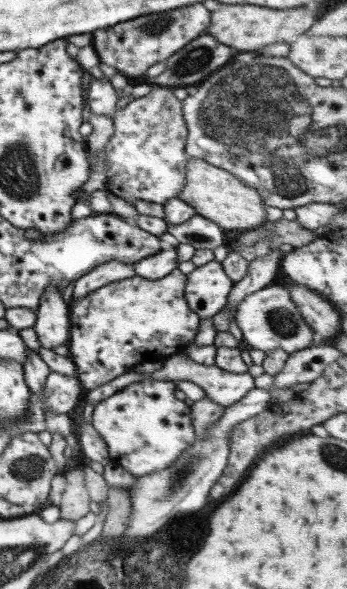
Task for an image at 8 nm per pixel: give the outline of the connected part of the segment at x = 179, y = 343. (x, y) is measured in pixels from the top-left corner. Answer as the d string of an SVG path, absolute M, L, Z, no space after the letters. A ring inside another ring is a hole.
M178 268L157 280L147 280L136 274L131 278L106 284L82 299L70 303L68 356L77 367L75 377L81 381L81 387L85 392L109 383L141 362L165 361L169 356L181 353L194 340L201 318L187 304L185 285L186 275Z

